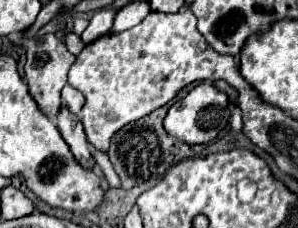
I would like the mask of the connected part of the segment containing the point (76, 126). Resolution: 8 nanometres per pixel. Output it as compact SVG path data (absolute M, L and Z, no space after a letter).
M65 106L61 108L61 112L57 116L57 128L59 128L61 136L65 138L65 142L69 144L69 150L73 152L77 162L81 162L81 166L85 166L85 168L93 168L95 160L89 152L89 142L85 138L81 120L75 114L71 114Z

